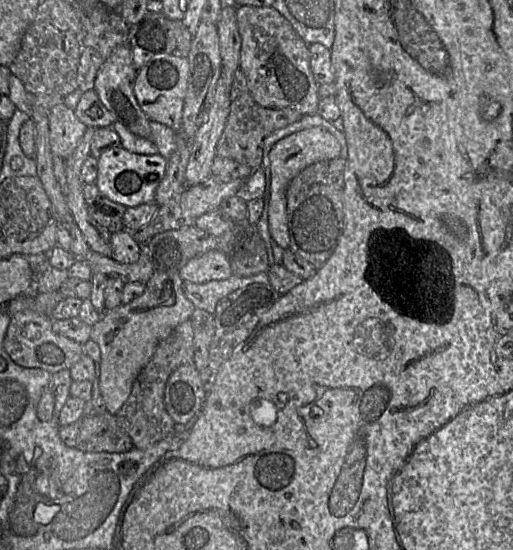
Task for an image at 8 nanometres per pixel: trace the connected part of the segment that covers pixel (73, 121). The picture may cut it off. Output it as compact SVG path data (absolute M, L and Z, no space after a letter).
M64 103L49 110L49 140L54 156L66 159L76 149L87 126Z

